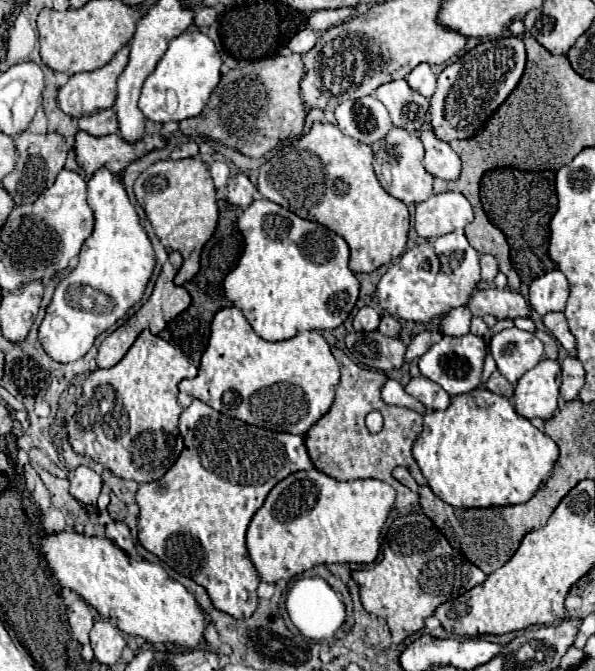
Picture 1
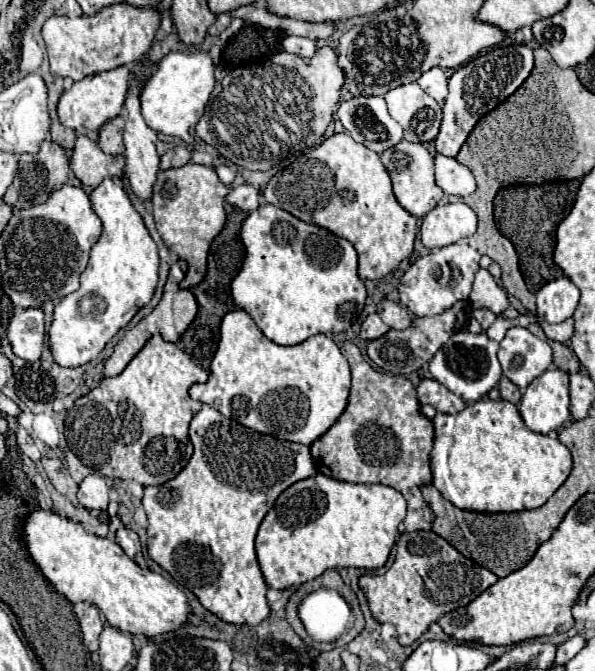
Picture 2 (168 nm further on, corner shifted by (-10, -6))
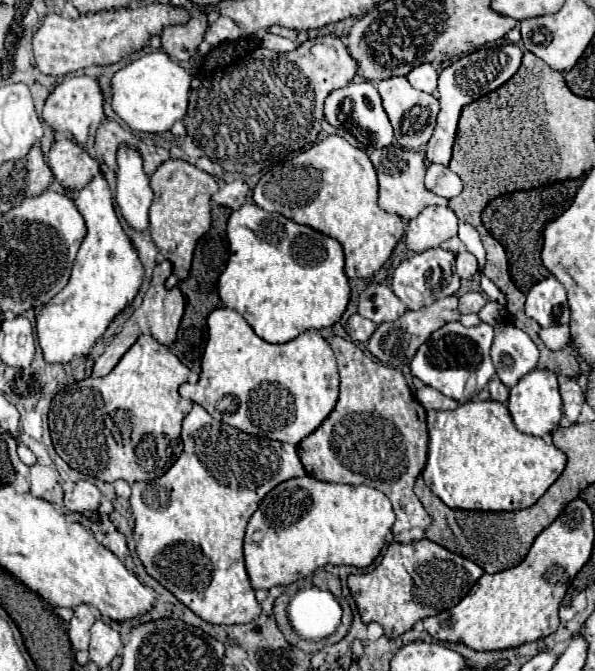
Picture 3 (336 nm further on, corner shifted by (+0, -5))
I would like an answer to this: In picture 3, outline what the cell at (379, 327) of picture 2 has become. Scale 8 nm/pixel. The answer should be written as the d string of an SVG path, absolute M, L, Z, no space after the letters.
M359 313L351 315L351 317L347 319L347 325L345 325L347 335L349 335L353 341L361 341L361 343L369 341L375 329L377 329L377 325L375 325L373 321L369 321L369 319L361 317Z

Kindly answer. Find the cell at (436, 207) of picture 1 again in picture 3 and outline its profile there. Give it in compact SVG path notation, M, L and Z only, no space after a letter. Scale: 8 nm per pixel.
M427 207L405 229L407 249L419 253L457 235L457 217L449 207Z

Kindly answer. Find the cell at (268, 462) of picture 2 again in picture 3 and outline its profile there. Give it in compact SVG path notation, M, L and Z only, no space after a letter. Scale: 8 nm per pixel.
M193 405L191 413L183 419L181 439L185 449L163 477L133 483L131 511L135 517L133 539L137 543L137 557L153 579L169 589L203 621L213 625L249 623L259 617L261 607L255 599L243 561L243 535L247 521L255 513L259 501L273 487L287 479L303 477L305 469L293 445L243 433L213 419L201 405Z

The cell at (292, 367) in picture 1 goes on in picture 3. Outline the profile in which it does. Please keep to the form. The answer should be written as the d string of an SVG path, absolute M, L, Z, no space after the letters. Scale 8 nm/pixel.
M219 307L207 317L209 341L195 385L181 387L181 397L199 403L213 419L249 435L299 445L333 411L339 395L339 373L331 345L309 329L297 339L273 345L255 335L233 309Z

